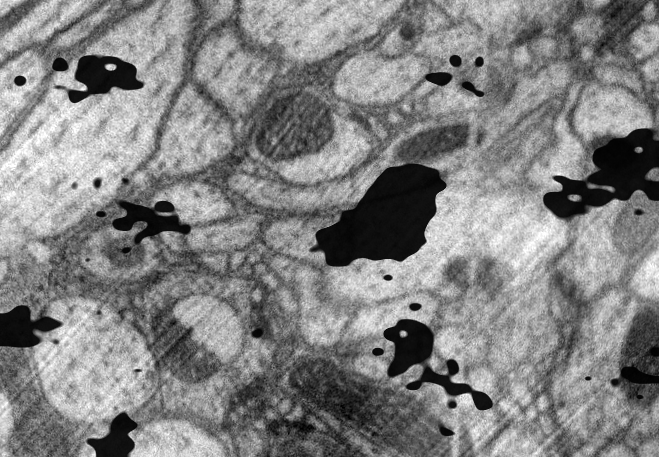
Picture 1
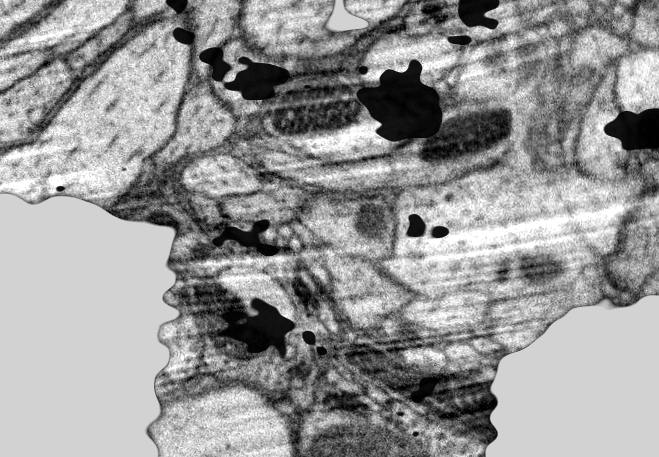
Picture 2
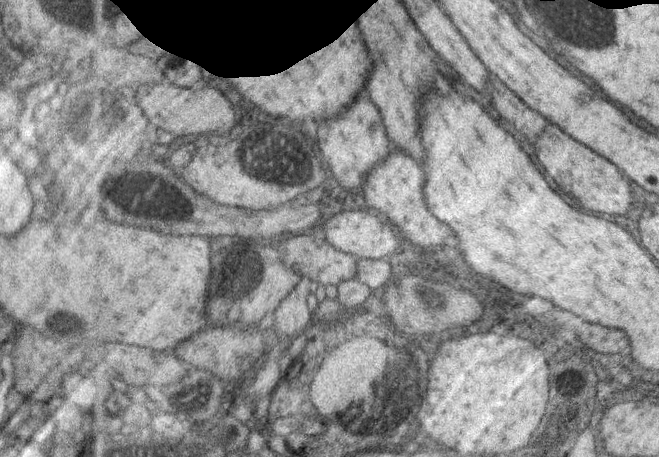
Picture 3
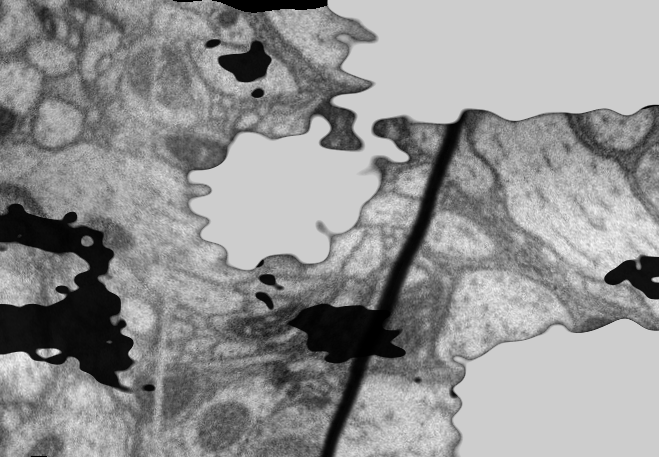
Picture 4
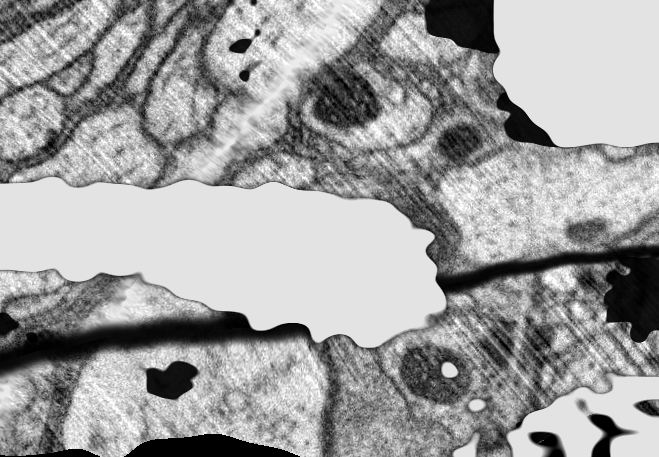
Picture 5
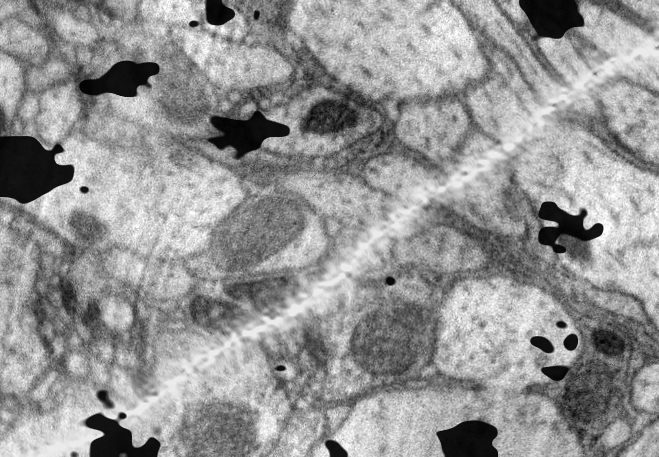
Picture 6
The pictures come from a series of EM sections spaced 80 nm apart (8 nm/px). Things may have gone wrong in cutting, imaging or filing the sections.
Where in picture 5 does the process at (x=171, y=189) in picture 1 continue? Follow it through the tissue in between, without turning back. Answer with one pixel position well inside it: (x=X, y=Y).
(x=274, y=176)

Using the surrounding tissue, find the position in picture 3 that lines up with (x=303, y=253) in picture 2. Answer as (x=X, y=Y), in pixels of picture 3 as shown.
(x=306, y=311)

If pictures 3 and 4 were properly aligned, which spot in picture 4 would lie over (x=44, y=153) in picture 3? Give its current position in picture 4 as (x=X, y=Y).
(x=104, y=97)

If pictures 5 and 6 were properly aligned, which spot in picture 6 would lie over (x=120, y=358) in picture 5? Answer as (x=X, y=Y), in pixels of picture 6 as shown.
(x=532, y=432)

